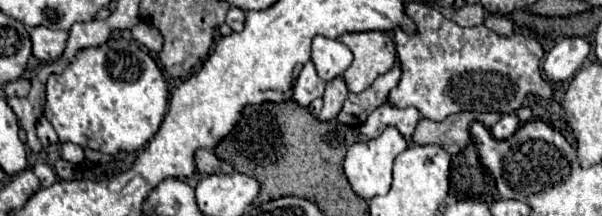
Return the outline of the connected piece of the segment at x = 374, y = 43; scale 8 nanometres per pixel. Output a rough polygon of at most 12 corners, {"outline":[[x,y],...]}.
{"outline":[[384,31],[346,33],[354,53],[344,73],[352,93],[368,89],[396,63]]}

